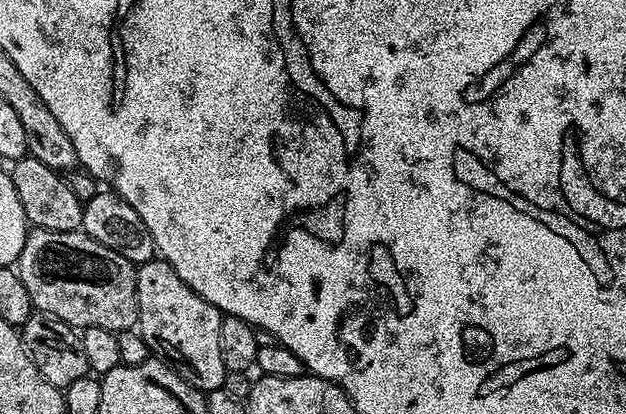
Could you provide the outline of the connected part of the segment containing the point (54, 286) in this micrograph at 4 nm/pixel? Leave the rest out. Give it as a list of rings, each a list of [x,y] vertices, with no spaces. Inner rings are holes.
[[[32,227],[19,255],[17,271],[25,290],[29,290],[32,309],[61,318],[70,328],[101,326],[101,330],[118,334],[138,325],[136,264],[117,250],[101,246],[82,230],[54,232]]]

